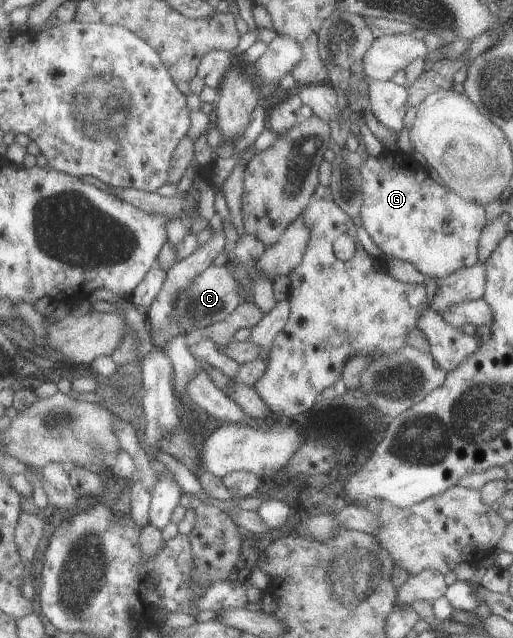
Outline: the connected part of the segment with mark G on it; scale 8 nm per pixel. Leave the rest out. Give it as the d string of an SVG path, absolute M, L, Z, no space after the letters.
M383 149L380 155L377 157L369 156L369 158L359 166L357 182L361 185L361 204L359 204L359 212L357 212L357 216L361 218L361 222L363 222L362 226L365 228L365 231L367 231L367 234L369 234L377 247L383 251L386 259L396 258L403 260L403 262L408 262L424 276L429 276L436 280L445 279L447 276L459 272L461 268L469 268L469 266L473 267L478 262L479 238L482 230L486 226L485 208L483 208L481 204L475 204L473 200L465 200L465 198L461 198L457 192L453 192L453 190L441 186L439 182L435 182L435 180L427 174L425 164L417 156L411 156L406 153L404 154L399 150L389 151L388 149Z

